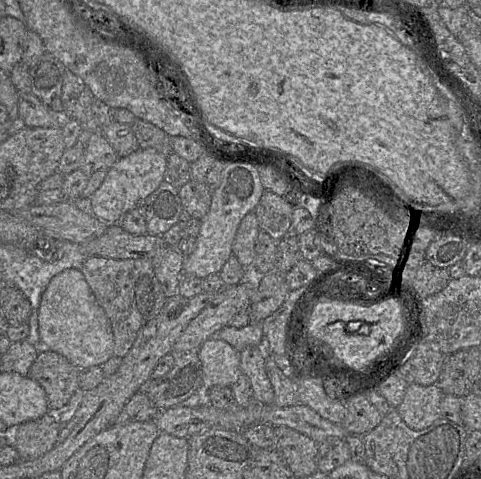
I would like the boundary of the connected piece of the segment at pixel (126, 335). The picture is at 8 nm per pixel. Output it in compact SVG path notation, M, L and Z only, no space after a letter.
M89 256L80 271L111 323L114 336L113 355L123 358L132 347L139 330L161 311L167 300L155 275L152 259Z

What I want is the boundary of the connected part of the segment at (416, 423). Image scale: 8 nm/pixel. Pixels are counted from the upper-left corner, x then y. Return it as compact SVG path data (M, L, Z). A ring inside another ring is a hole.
M409 383L397 412L413 430L422 430L432 425L440 417L440 401L443 392L436 385L422 386Z

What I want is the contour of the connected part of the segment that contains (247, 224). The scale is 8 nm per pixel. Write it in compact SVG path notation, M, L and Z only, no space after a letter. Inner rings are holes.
M254 211L246 214L237 229L232 245L233 255L249 270L249 274L252 274L259 231L260 227Z

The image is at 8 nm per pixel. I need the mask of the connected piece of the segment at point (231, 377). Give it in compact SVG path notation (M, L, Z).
M213 336L198 348L202 369L203 390L215 386L228 386L242 373L240 352L228 342Z

